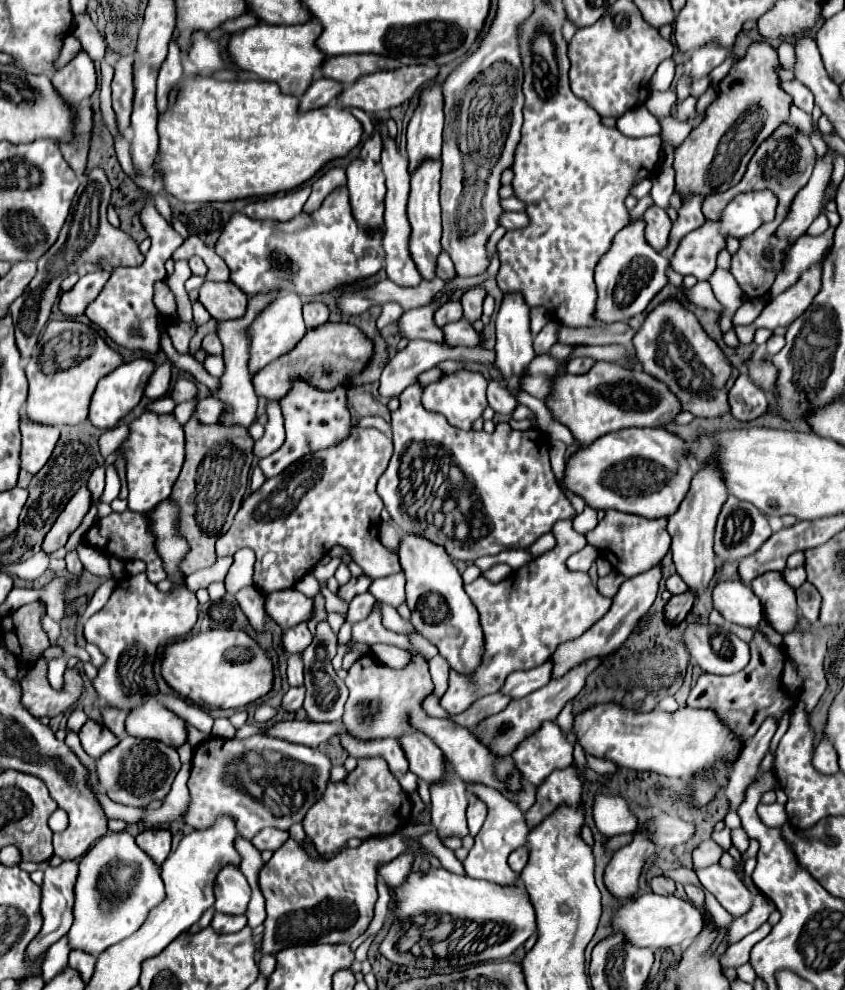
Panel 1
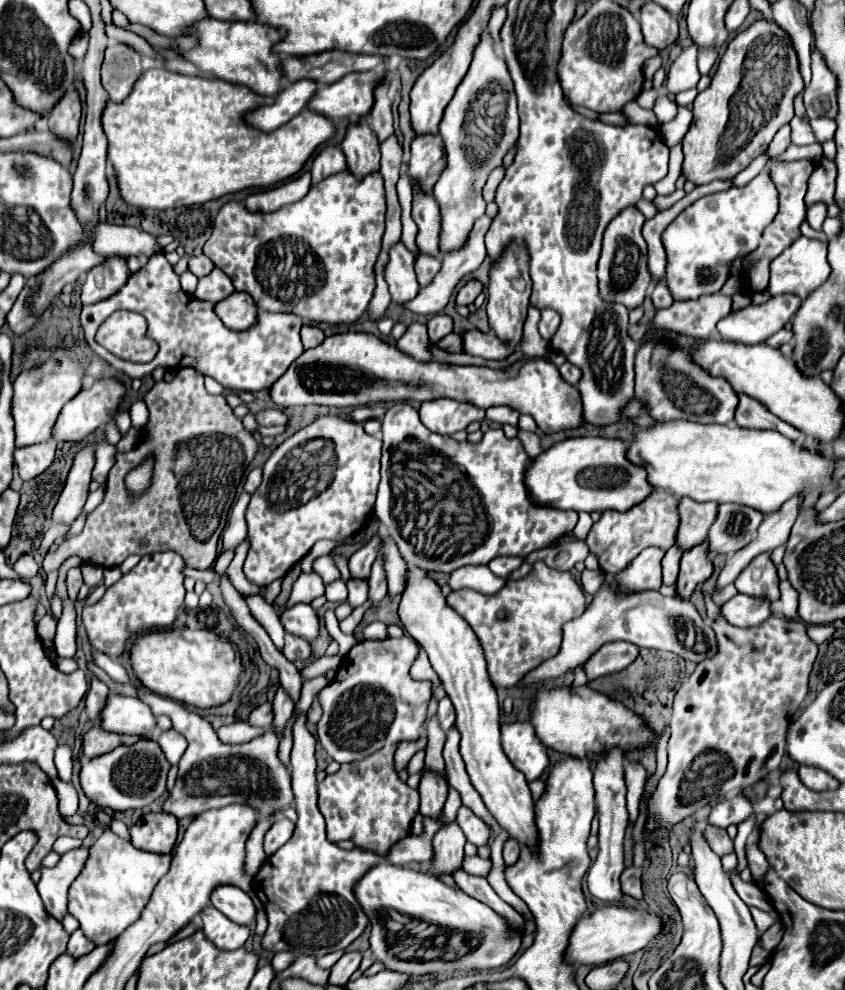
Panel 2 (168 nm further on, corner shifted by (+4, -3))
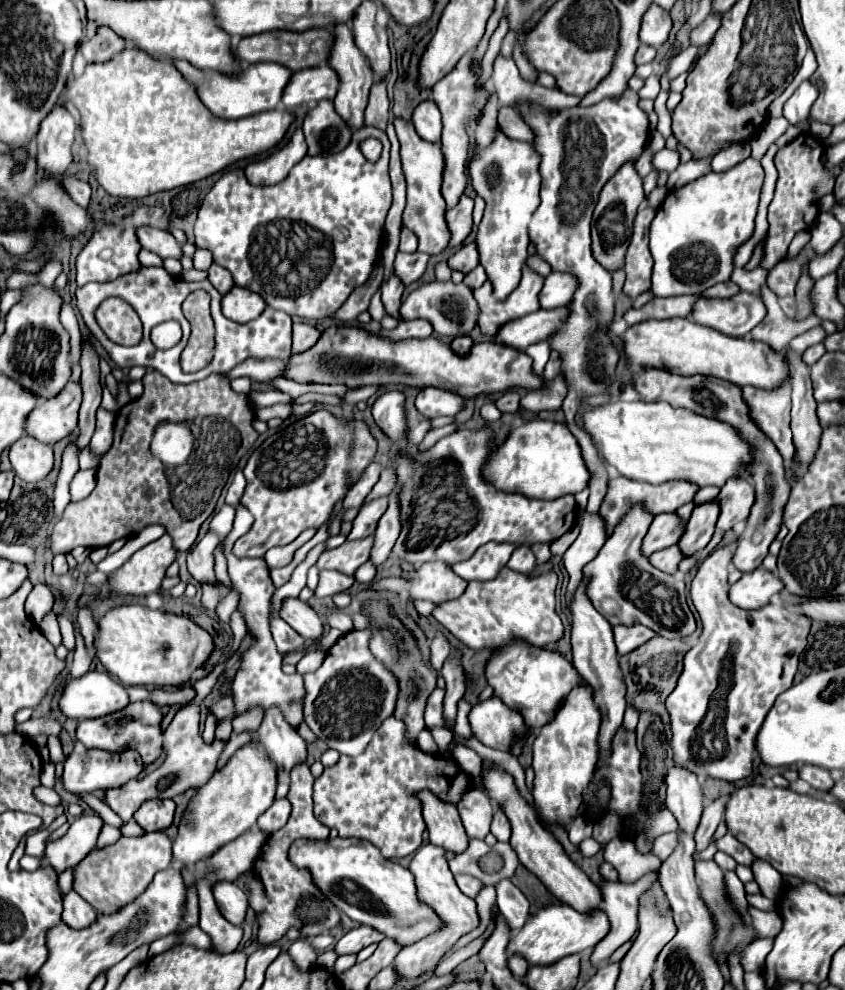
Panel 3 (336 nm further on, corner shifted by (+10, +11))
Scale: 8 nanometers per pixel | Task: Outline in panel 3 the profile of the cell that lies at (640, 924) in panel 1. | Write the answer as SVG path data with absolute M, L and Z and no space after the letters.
M550 905L546 909L540 909L534 917L526 921L526 925L518 933L514 933L508 945L508 953L520 953L532 965L550 965L562 957L594 949L598 941L602 941L608 933L610 921L604 909L580 913L570 905Z

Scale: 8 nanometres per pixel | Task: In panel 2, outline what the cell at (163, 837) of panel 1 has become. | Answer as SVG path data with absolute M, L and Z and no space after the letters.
M146 813L140 821L136 821L130 829L132 835L132 845L144 847L144 851L172 851L176 843L176 833L178 833L178 819L170 813Z

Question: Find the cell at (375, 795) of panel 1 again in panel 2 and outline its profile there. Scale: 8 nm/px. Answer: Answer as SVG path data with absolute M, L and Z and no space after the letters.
M398 743L384 745L360 763L342 765L334 775L318 785L318 807L326 819L330 843L350 839L356 847L388 855L390 847L408 837L410 825L418 815L418 791L408 787L394 769L394 751Z

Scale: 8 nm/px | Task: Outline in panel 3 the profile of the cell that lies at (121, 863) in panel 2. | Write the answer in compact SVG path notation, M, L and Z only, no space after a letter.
M144 833L140 837L120 837L116 843L94 849L74 867L72 889L90 905L98 915L116 913L138 897L154 879L154 875L172 865L172 843L166 833Z

